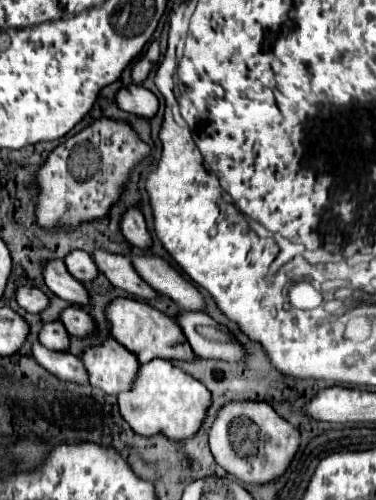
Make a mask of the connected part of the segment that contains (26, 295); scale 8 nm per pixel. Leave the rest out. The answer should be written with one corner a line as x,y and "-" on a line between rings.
20,286
16,288
16,302
26,310
26,312
42,312
48,306
48,298
38,290
38,288
28,288

